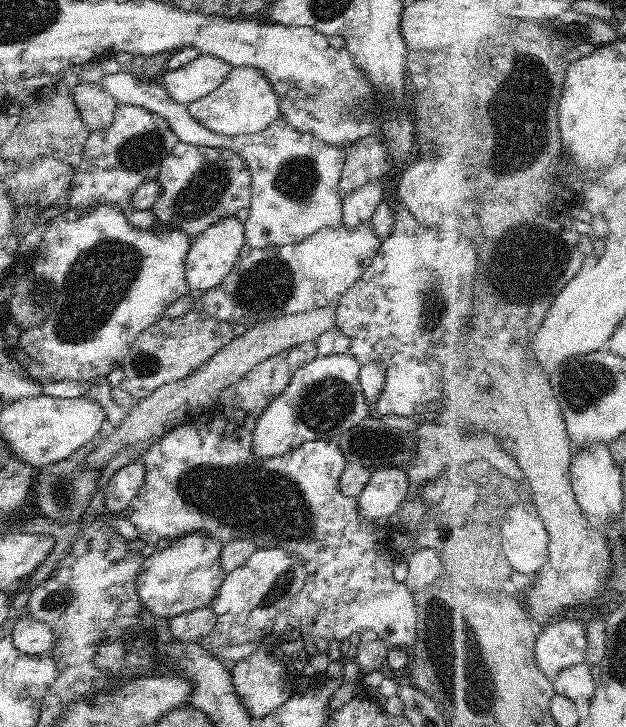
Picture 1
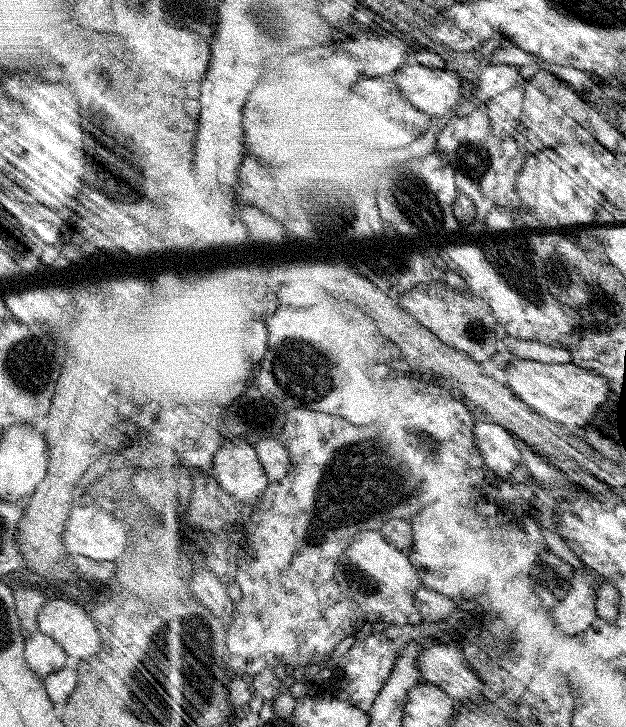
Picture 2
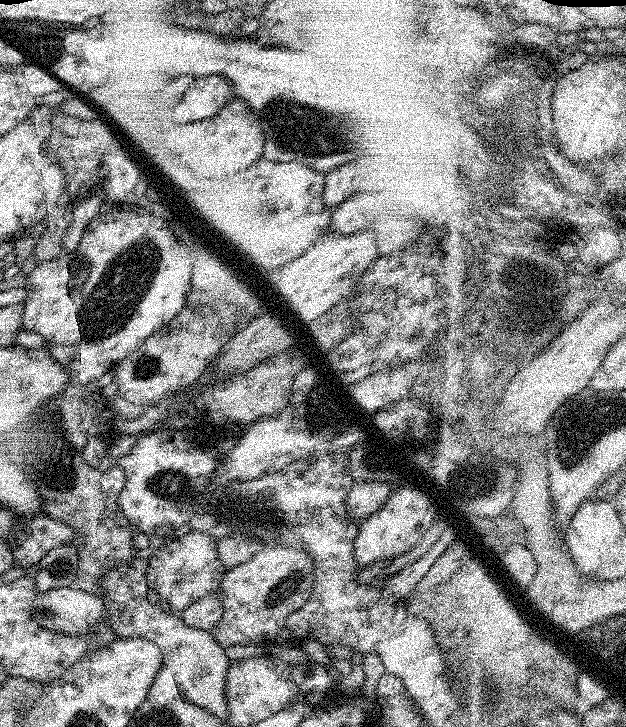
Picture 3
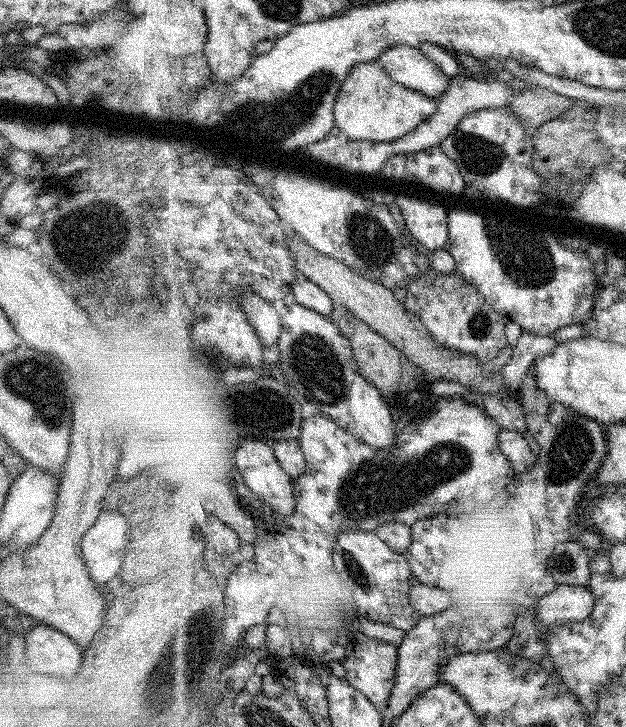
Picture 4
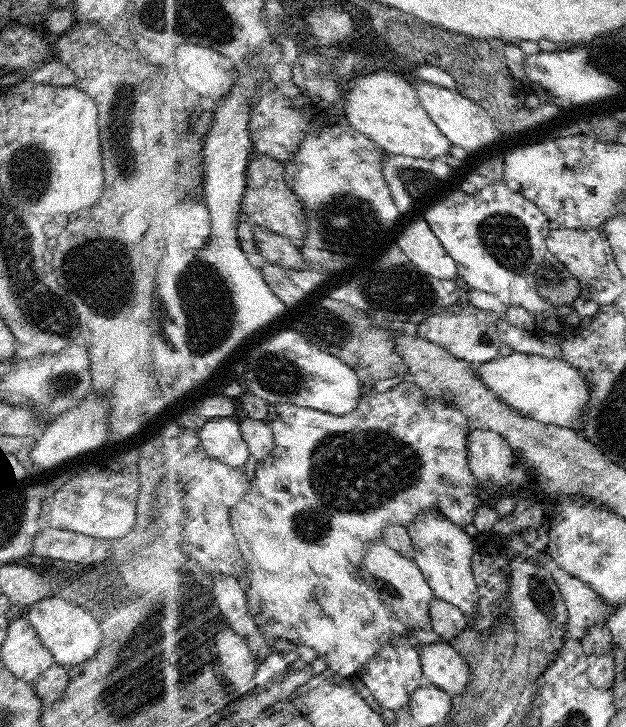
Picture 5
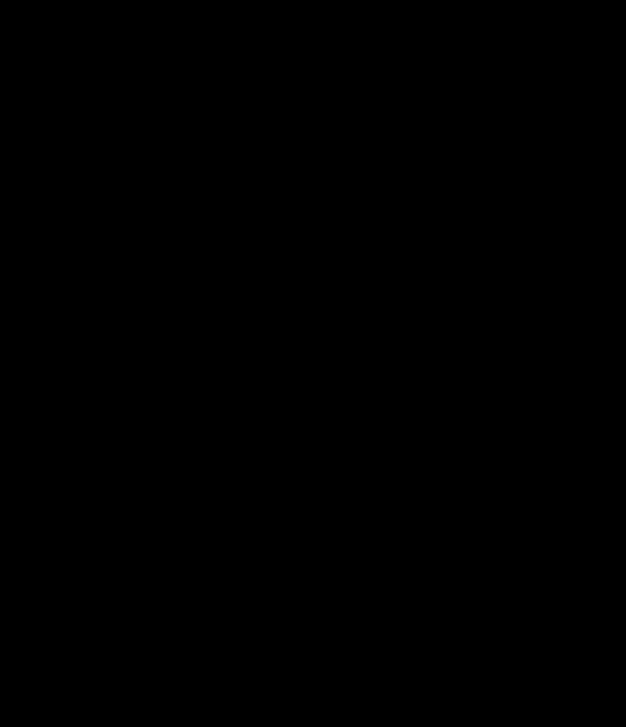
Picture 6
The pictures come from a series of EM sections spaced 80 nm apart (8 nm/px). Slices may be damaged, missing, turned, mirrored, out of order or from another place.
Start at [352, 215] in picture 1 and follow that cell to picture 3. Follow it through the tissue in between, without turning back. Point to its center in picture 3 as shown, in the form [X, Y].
[353, 215]

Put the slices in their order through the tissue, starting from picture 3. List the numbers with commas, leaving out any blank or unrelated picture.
3, 4, 1, 2, 5

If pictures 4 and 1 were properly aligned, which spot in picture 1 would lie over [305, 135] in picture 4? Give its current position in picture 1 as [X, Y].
[307, 124]

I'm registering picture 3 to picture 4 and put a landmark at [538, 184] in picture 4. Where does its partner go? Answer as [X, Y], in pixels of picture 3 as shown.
[101, 178]

